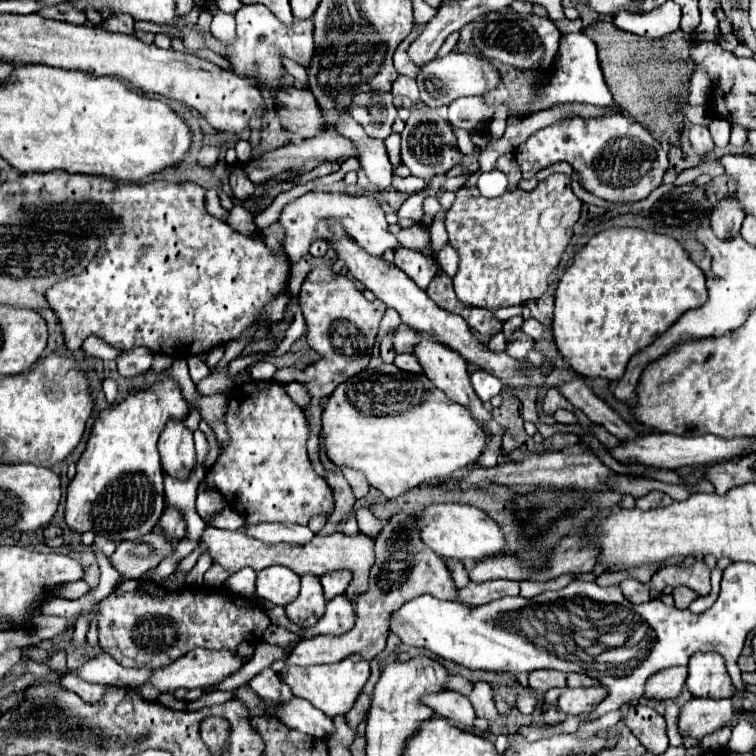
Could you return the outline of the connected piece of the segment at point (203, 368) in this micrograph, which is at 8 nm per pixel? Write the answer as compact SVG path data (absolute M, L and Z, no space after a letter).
M190 356L187 358L189 374L194 384L197 384L210 373L209 367L198 358L198 356Z

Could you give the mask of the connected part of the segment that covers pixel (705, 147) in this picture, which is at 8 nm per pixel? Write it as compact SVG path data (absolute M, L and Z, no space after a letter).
M692 126L688 138L690 138L690 144L692 144L696 154L708 154L714 148L708 126Z

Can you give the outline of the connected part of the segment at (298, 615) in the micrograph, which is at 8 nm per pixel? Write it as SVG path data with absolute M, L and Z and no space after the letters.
M304 574L302 590L298 598L286 606L286 616L302 628L314 626L314 622L324 614L324 606L326 606L326 598L320 580L312 574Z

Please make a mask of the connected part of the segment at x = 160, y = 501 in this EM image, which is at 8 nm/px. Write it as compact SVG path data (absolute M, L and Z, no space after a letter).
M160 380L146 392L130 392L120 404L102 410L92 426L88 446L82 458L78 460L78 472L68 484L68 496L64 508L66 524L76 532L92 530L96 536L110 538L116 544L150 534L164 512L164 484L162 484L164 470L160 464L160 454L156 450L158 436L164 430L168 418L186 418L188 412L190 406L182 398L180 388L174 380L170 382Z

